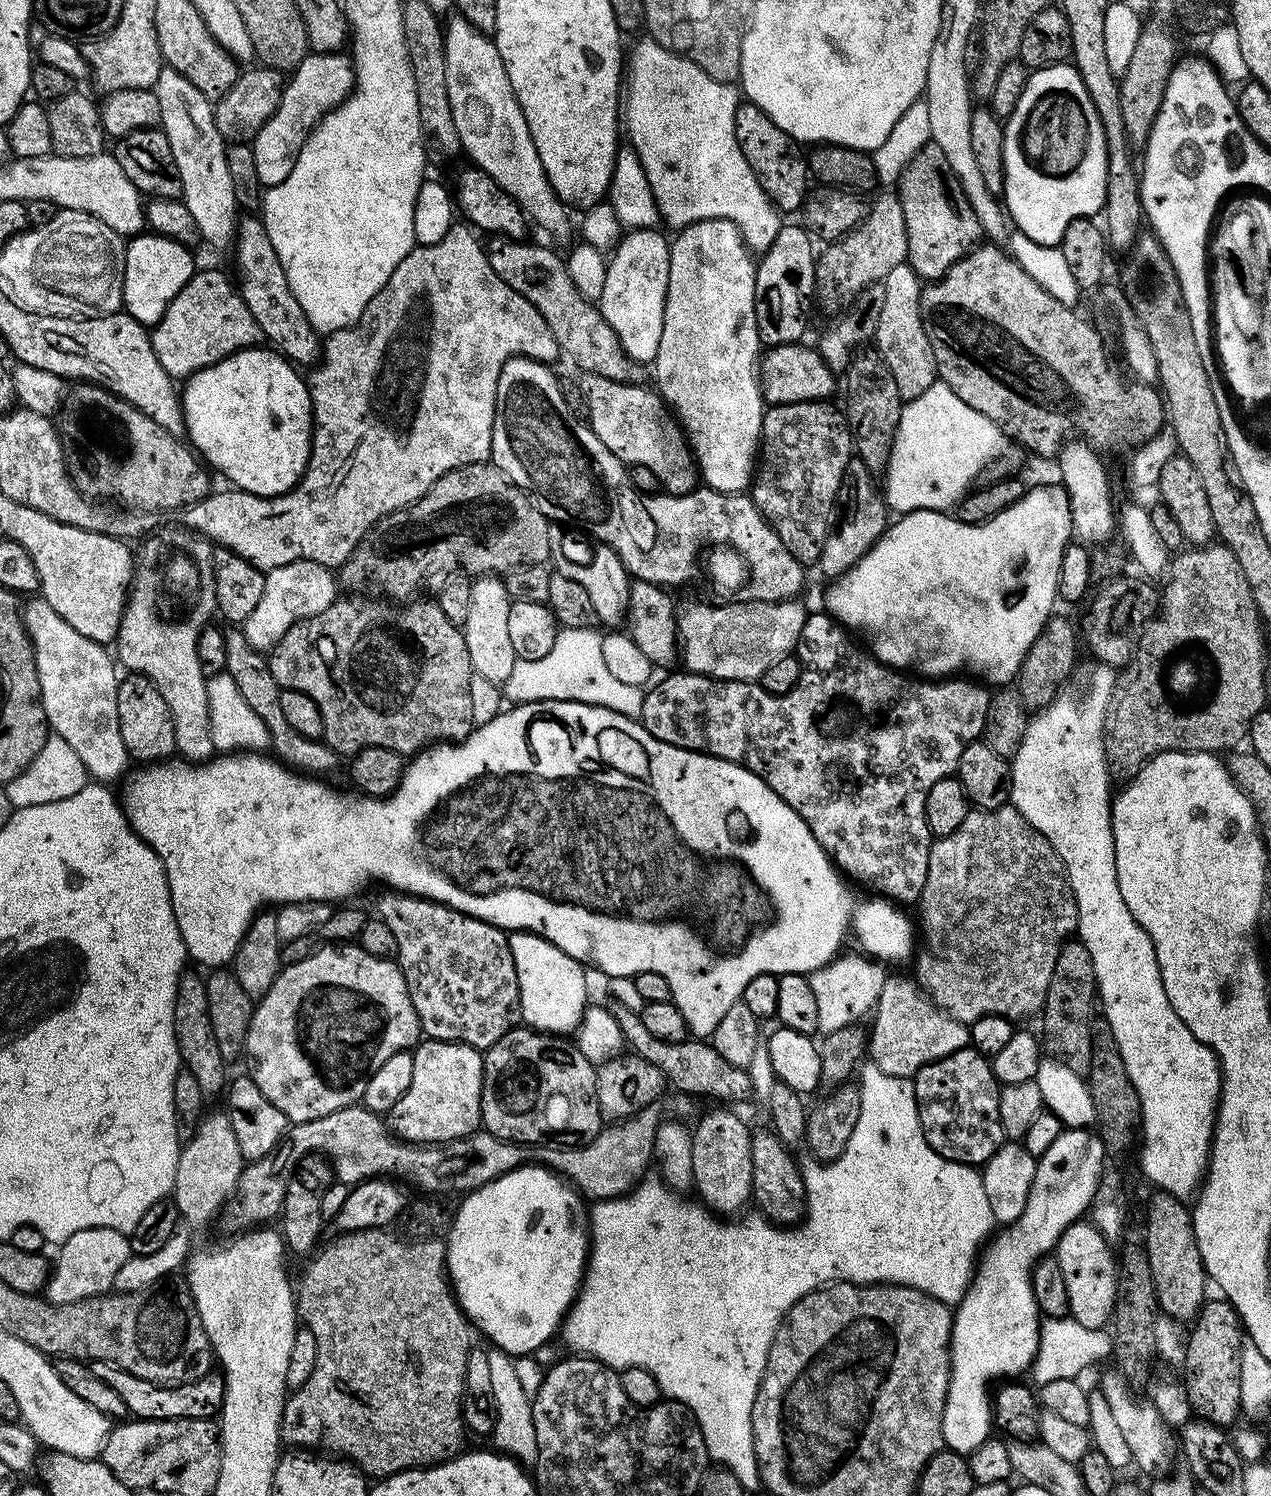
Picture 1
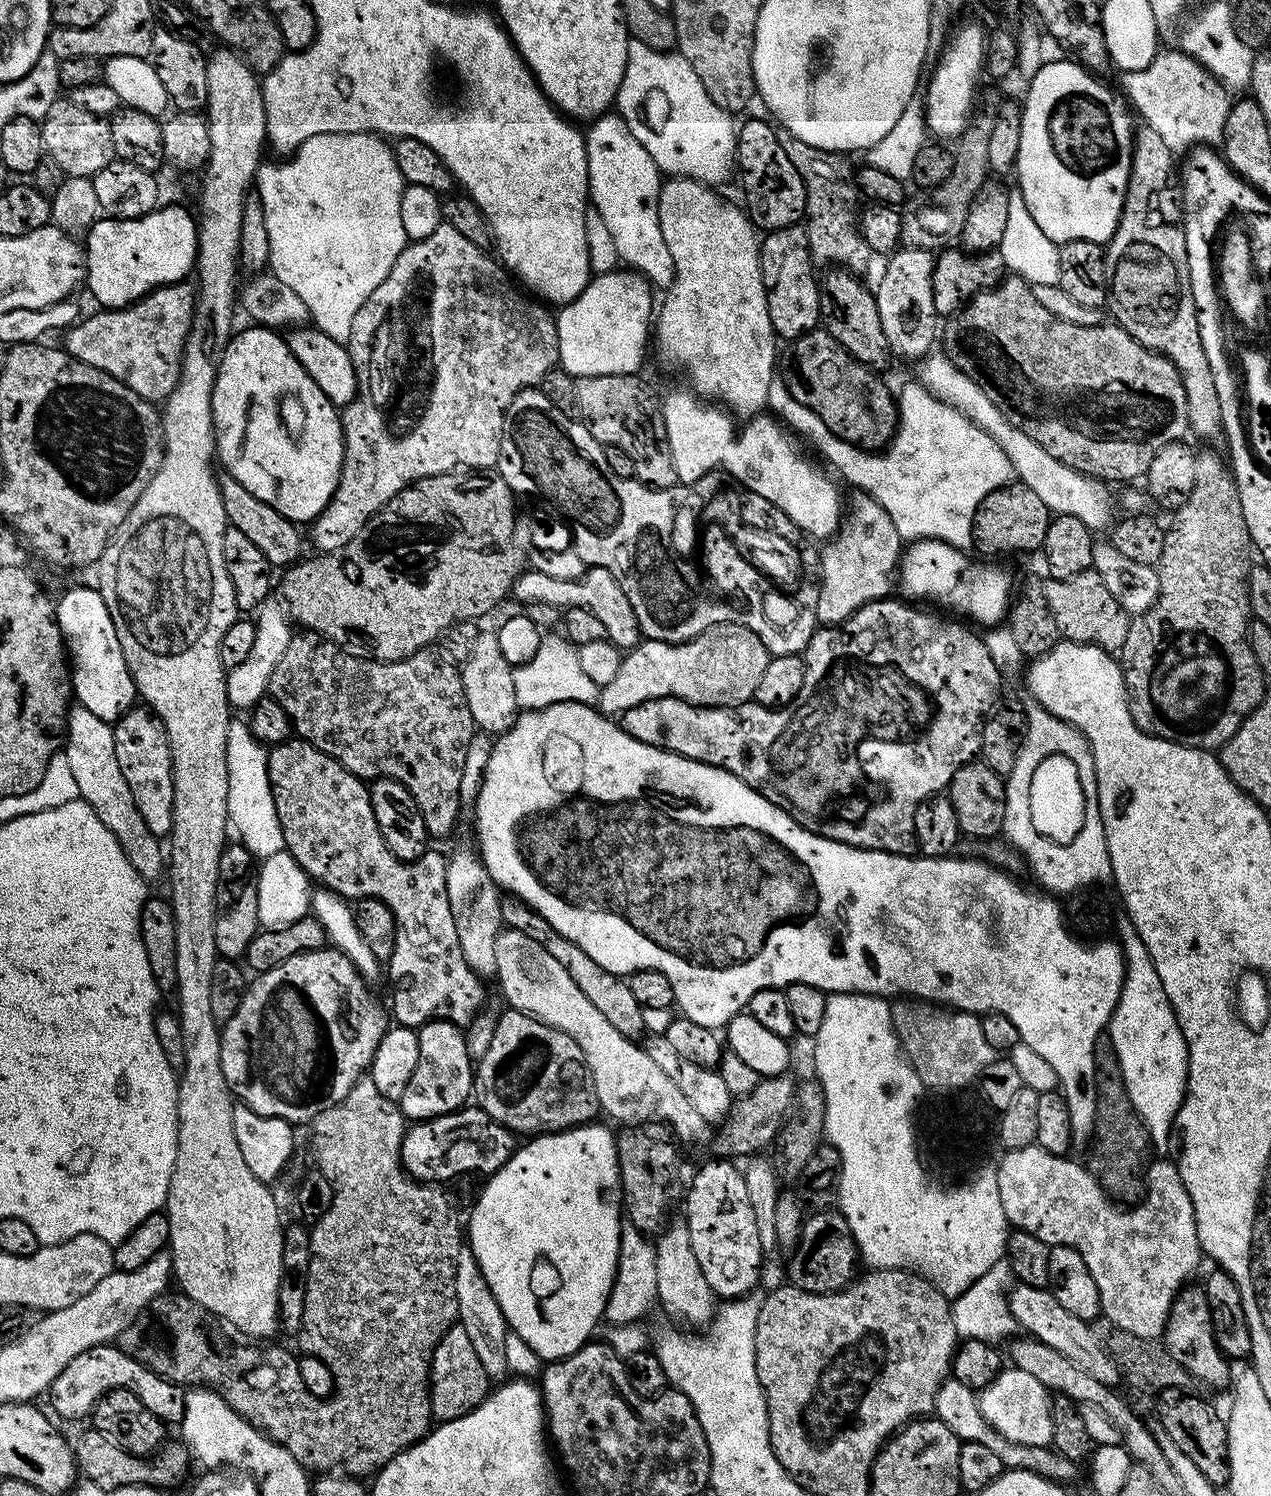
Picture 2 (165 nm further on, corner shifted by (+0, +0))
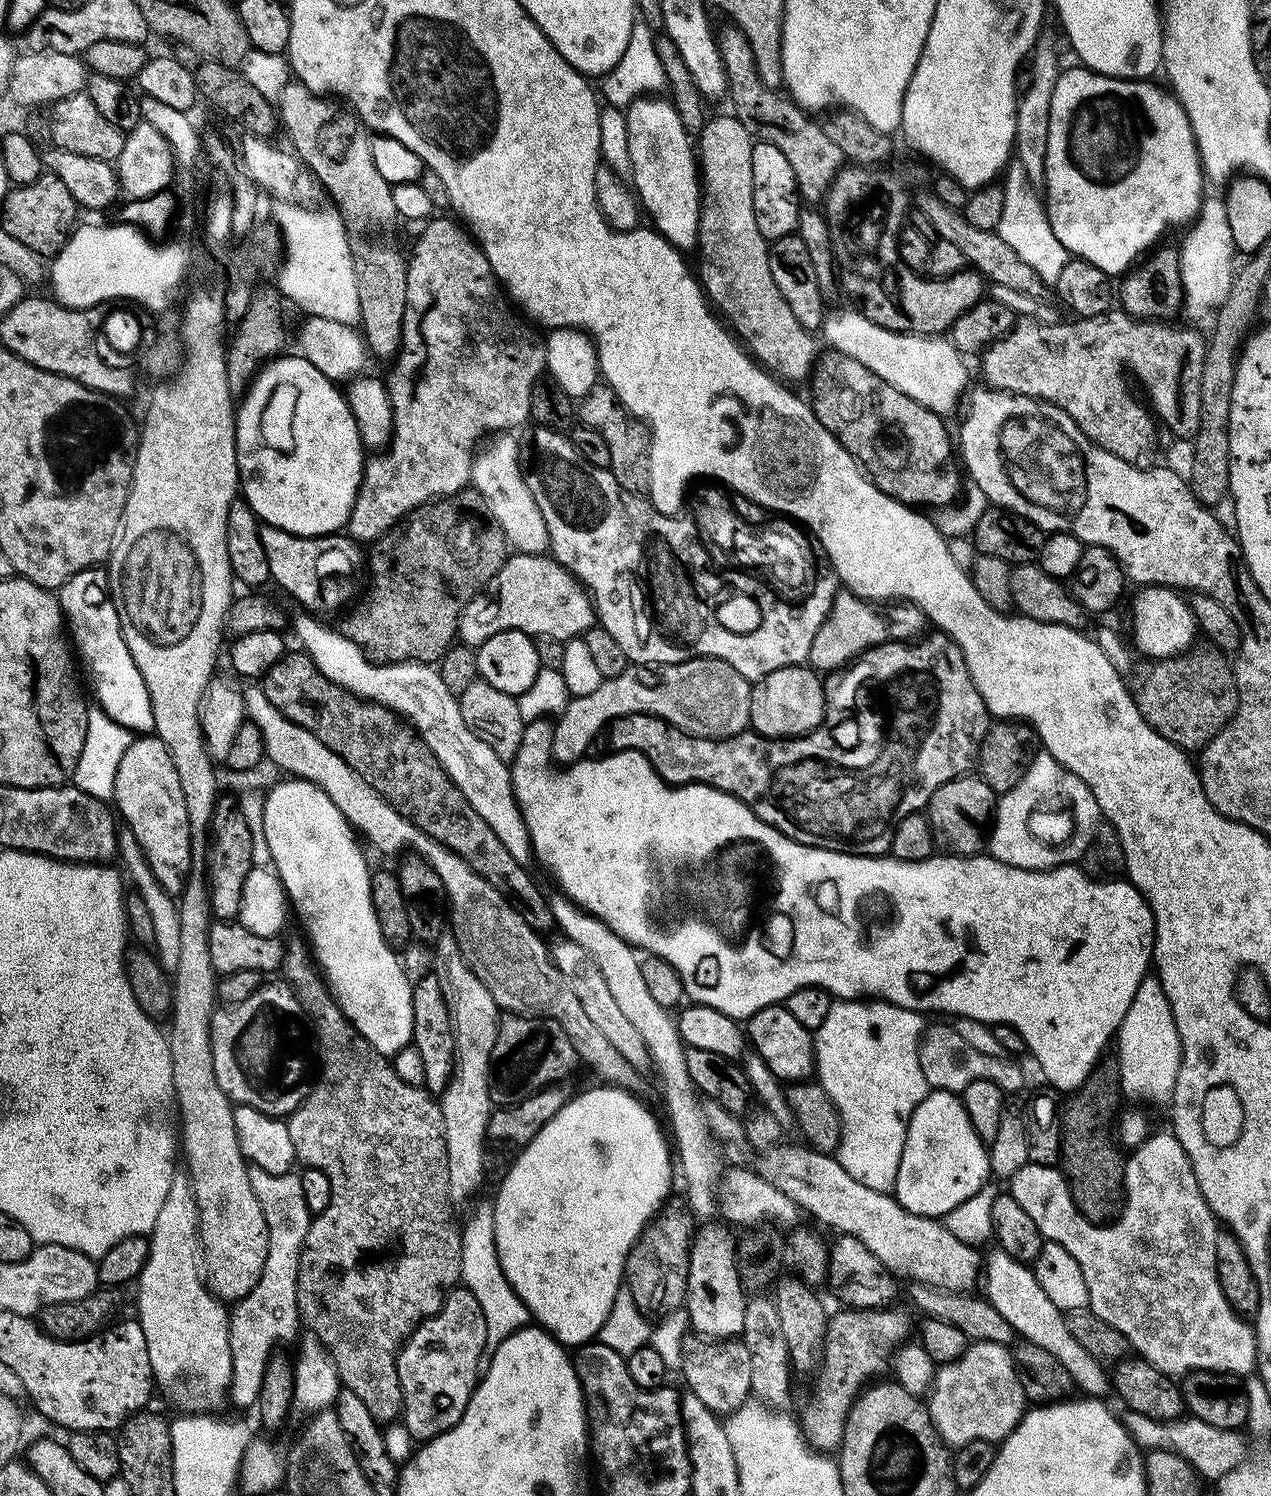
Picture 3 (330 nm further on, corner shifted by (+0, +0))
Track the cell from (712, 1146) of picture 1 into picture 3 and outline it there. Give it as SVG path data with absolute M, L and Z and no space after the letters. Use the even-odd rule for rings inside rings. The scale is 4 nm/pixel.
M710 1224L697 1231L692 1243L684 1307L689 1314L691 1329L704 1335L701 1337L725 1340L742 1333L748 1298L741 1271L738 1266L736 1270L736 1264L738 1257L735 1241L722 1227Z

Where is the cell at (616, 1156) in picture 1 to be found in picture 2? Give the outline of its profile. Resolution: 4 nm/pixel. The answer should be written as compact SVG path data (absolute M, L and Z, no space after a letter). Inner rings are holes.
M791 1075L766 1076L760 1079L758 1086L750 1094L739 1097L726 1113L726 1119L719 1125L720 1148L722 1153L733 1152L736 1156L747 1157L756 1154L766 1144L771 1145L785 1122L785 1117L793 1108L793 1096L797 1085Z

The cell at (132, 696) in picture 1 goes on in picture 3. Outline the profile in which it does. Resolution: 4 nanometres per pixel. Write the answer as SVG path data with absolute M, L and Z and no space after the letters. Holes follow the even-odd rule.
M140 734L132 740L126 754L122 754L122 762L118 762L118 774L114 774L112 800L123 827L132 832L138 846L142 846L154 878L158 878L158 882L167 892L183 892L186 877L193 871L192 831L190 818L186 818L186 797L182 794L182 782L178 779L178 770L174 770L174 758L170 758L170 750L166 750L159 736Z

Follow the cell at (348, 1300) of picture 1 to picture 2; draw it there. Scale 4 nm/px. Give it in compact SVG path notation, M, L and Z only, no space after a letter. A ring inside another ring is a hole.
M361 1078L338 1102L338 1106L330 1106L330 1110L320 1112L316 1119L311 1121L312 1144L316 1147L316 1160L318 1171L326 1174L330 1178L330 1186L334 1186L334 1202L326 1214L322 1214L320 1219L311 1225L310 1250L312 1257L309 1262L309 1270L306 1279L303 1281L305 1286L305 1310L302 1312L301 1330L298 1335L298 1341L303 1351L309 1356L316 1356L326 1366L330 1366L330 1374L334 1374L336 1391L331 1396L325 1398L315 1396L306 1390L306 1382L302 1382L302 1374L298 1374L299 1359L293 1360L268 1360L268 1352L264 1348L255 1348L255 1343L248 1342L243 1348L240 1344L235 1344L226 1333L225 1329L219 1323L214 1322L213 1317L205 1312L203 1306L195 1304L189 1296L183 1294L163 1294L154 1298L148 1308L140 1312L134 1322L121 1332L118 1339L118 1346L130 1358L142 1362L154 1374L172 1381L181 1386L203 1386L217 1392L226 1403L238 1414L242 1415L251 1424L255 1424L269 1439L274 1443L281 1444L298 1460L302 1467L311 1470L316 1474L336 1474L341 1470L343 1475L353 1478L371 1477L373 1474L386 1467L399 1452L404 1452L407 1448L417 1444L419 1440L427 1436L433 1427L432 1407L430 1406L430 1361L432 1351L438 1346L442 1334L450 1330L452 1325L457 1323L458 1314L458 1293L454 1287L454 1270L458 1266L458 1254L462 1247L462 1220L456 1217L456 1212L452 1209L452 1204L448 1201L448 1196L443 1192L441 1185L436 1182L425 1182L415 1180L404 1171L403 1164L400 1163L400 1151L404 1141L406 1131L406 1121L404 1115L400 1112L400 1106L397 1101L386 1098L374 1086L370 1078Z

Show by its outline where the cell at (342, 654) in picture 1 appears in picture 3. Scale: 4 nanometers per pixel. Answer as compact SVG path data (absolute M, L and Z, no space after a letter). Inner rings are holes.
M289 651L262 677L266 698L274 702L277 710L290 718L290 722L310 730L322 746L330 746L330 750L334 750L350 770L362 774L362 778L366 778L366 782L370 782L370 786L374 786L374 790L378 790L398 814L465 860L479 876L490 882L490 886L494 886L494 890L501 892L524 913L531 928L551 929L554 921L549 897L540 893L539 886L527 872L529 869L519 864L514 854L502 846L486 818L466 802L462 790L456 788L438 758L415 731L392 709L361 700L326 678L307 652L295 651Z

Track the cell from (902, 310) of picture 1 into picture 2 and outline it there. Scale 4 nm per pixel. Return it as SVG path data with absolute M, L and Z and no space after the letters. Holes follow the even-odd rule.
M897 247L887 257L888 265L880 276L880 281L874 284L874 295L878 306L878 318L882 322L882 334L886 334L891 355L901 356L904 360L920 362L933 351L932 343L938 340L938 317L934 310L934 290L932 289L932 275L936 265L936 256L921 248Z

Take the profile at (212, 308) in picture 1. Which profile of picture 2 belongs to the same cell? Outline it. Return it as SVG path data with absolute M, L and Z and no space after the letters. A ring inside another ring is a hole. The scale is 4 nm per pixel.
M188 282L165 284L127 308L96 310L100 312L85 315L63 333L62 347L74 358L118 378L143 400L163 402L180 380L184 343L196 315L197 299L197 289Z

